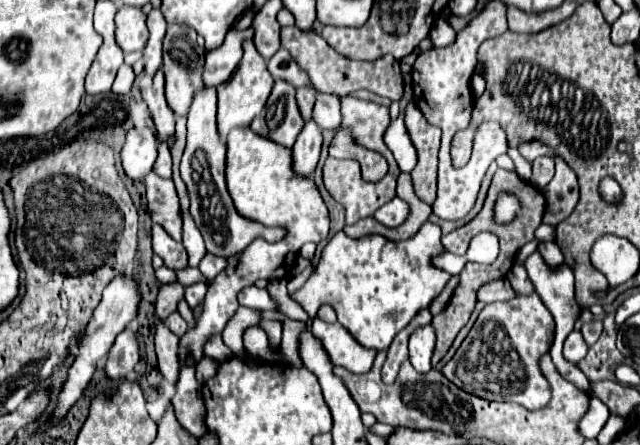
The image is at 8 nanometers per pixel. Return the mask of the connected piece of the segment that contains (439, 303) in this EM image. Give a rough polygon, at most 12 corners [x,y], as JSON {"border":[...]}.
{"border":[[459,276],[448,281],[445,289],[430,303],[433,316],[446,307]]}

